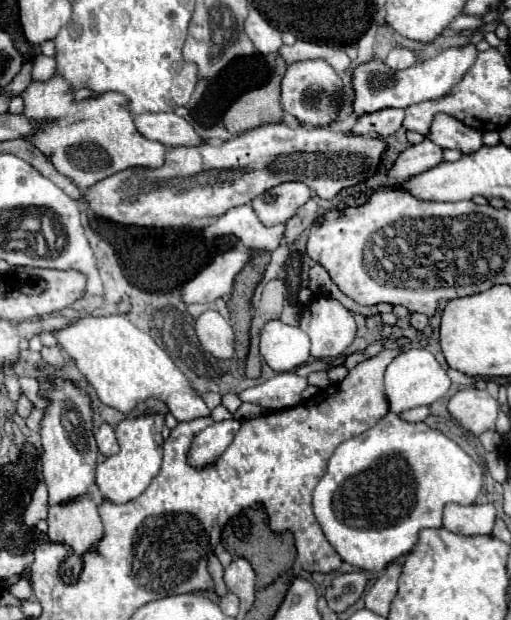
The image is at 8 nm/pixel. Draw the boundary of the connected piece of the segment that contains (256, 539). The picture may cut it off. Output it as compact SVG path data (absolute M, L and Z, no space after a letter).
M244 509L236 517L228 521L228 525L222 529L222 545L228 553L234 557L244 557L250 561L252 569L256 569L256 587L268 587L278 575L282 575L286 569L292 567L296 557L294 547L294 535L290 531L274 533L268 527L268 515L264 509Z

